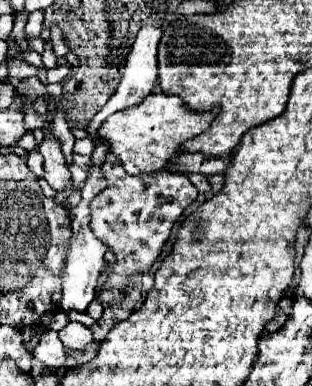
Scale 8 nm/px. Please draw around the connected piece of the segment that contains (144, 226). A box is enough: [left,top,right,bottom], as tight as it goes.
[92,154,198,304]

